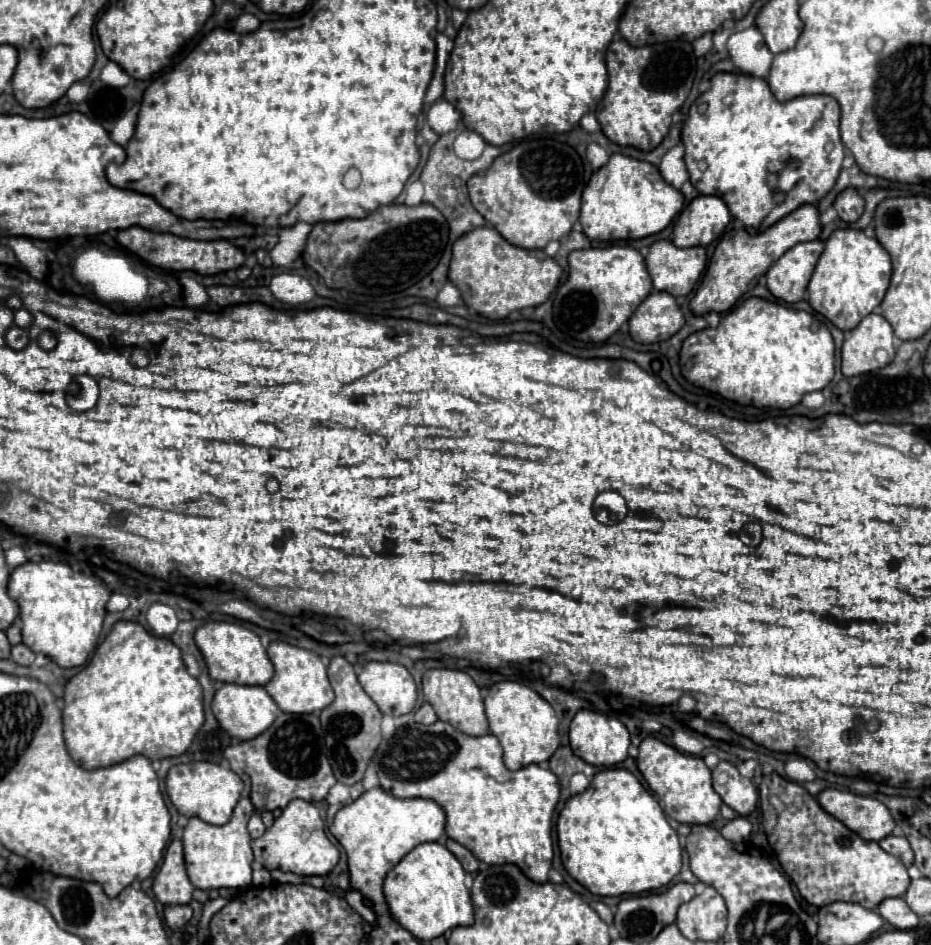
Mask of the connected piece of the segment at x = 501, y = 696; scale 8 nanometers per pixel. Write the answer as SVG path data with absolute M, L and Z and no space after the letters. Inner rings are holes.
M510 680L493 684L485 696L485 712L489 725L487 734L497 736L501 742L505 766L509 770L519 770L523 766L549 760L561 742L559 718L555 710L526 684Z

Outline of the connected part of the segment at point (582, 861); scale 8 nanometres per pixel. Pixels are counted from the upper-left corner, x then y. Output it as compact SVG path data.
M625 768L601 770L591 786L571 796L557 818L565 870L595 896L659 890L681 870L681 844L659 802Z

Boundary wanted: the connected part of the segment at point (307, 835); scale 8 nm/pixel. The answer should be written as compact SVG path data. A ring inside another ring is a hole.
M291 800L283 814L265 834L251 844L253 856L267 870L283 870L299 876L327 876L339 862L339 850L325 836L325 824L319 810L307 800Z

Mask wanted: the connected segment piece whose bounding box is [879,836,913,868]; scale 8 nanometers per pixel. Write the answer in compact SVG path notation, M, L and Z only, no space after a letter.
M887 836L887 838L883 838L879 842L879 846L885 852L889 852L889 854L900 858L907 868L913 864L913 850L911 850L911 844L909 844L905 836Z

